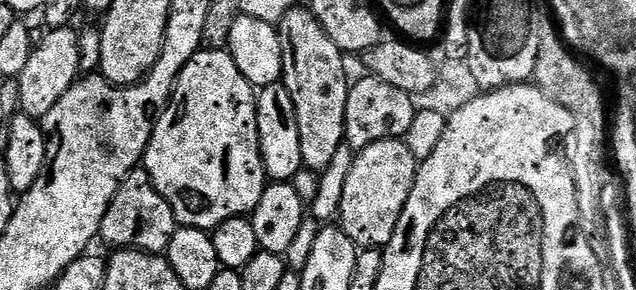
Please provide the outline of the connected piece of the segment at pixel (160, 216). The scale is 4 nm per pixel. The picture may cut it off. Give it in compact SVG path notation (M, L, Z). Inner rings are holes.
M133 170L120 183L120 189L102 218L99 239L108 244L116 244L112 246L117 249L130 247L135 248L137 252L164 254L167 253L177 227L171 206L160 197L147 172Z

